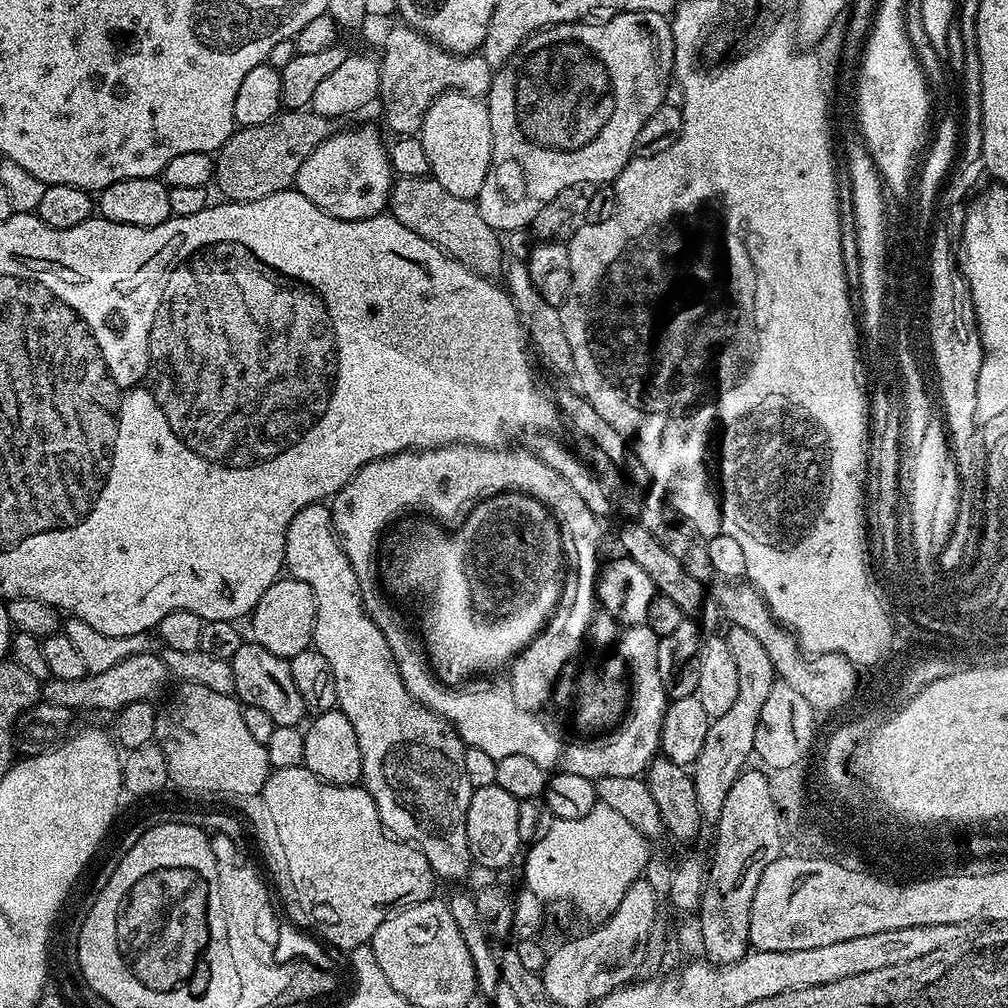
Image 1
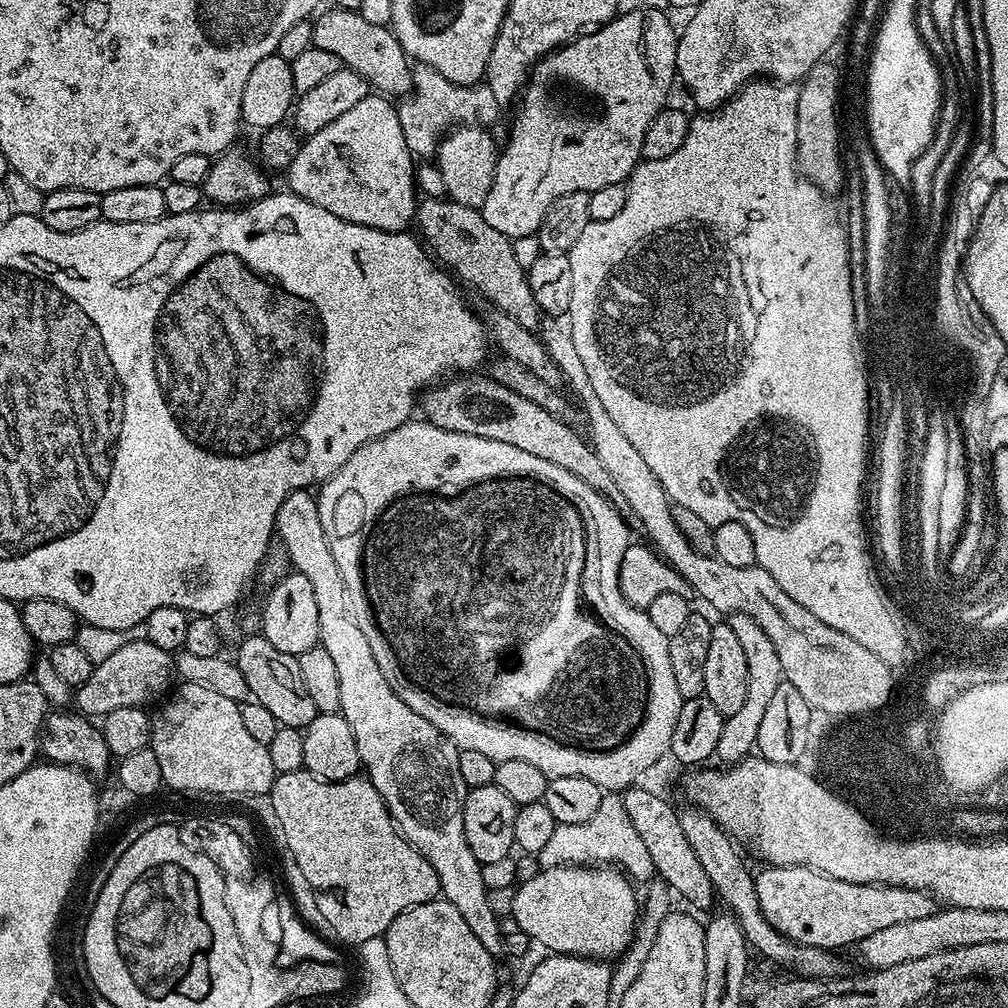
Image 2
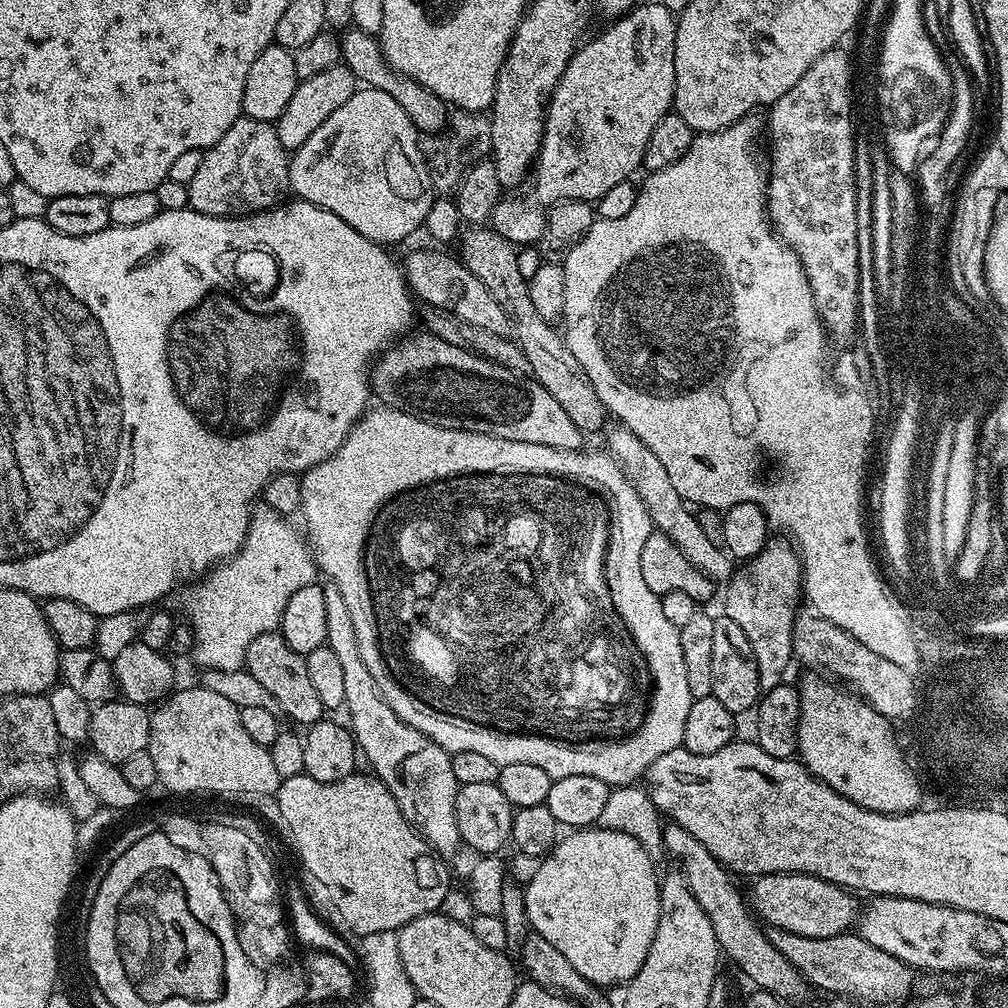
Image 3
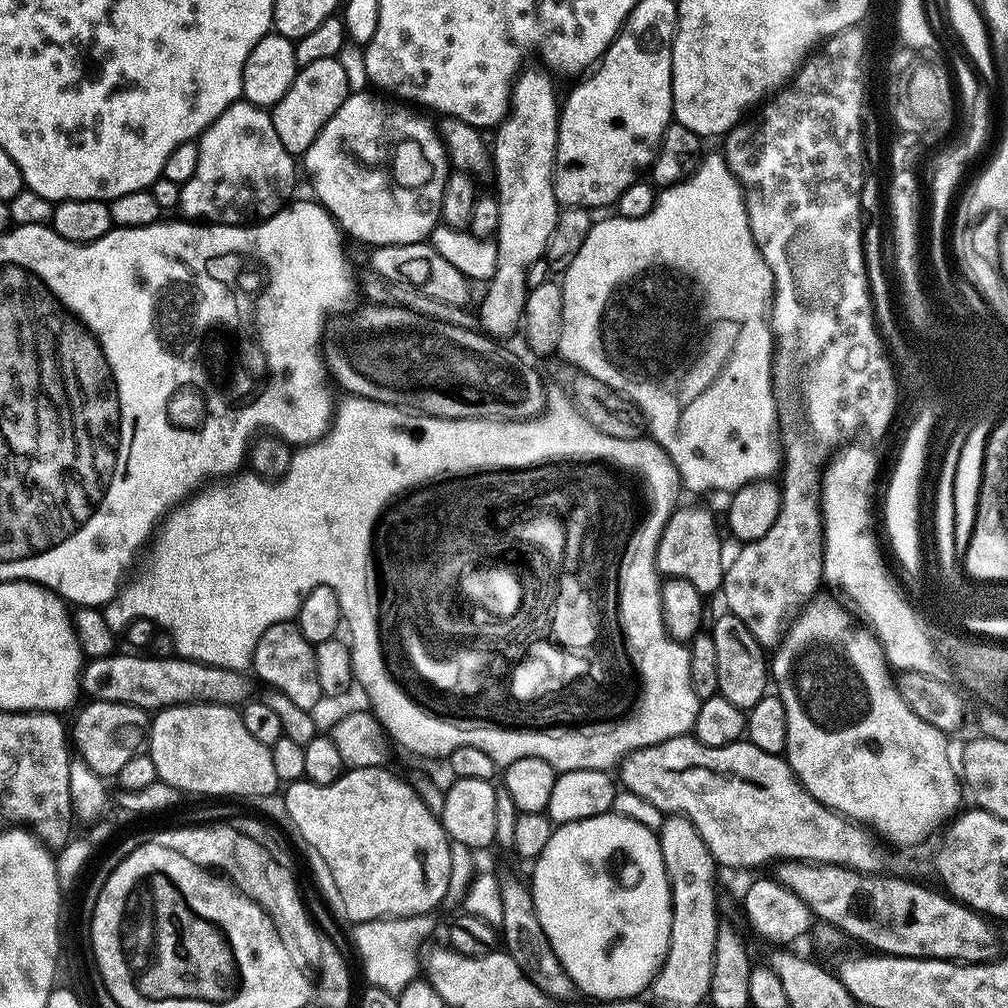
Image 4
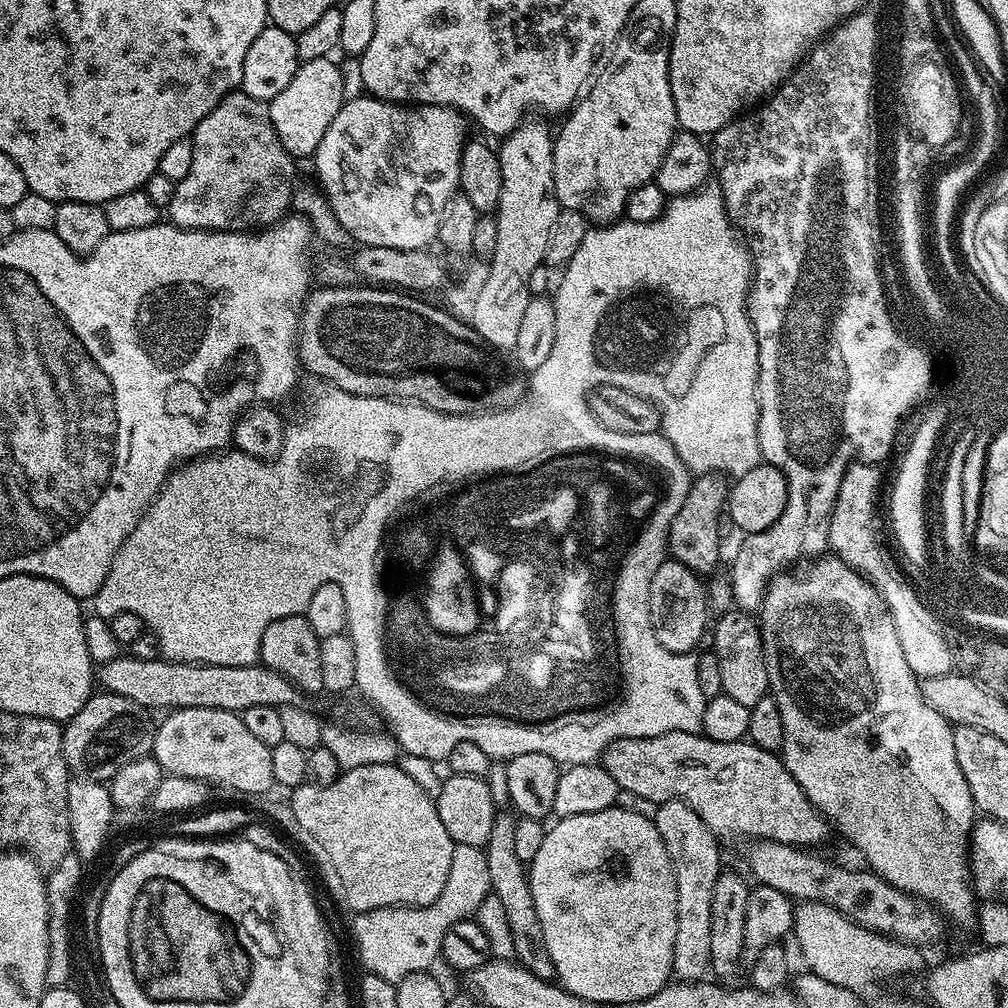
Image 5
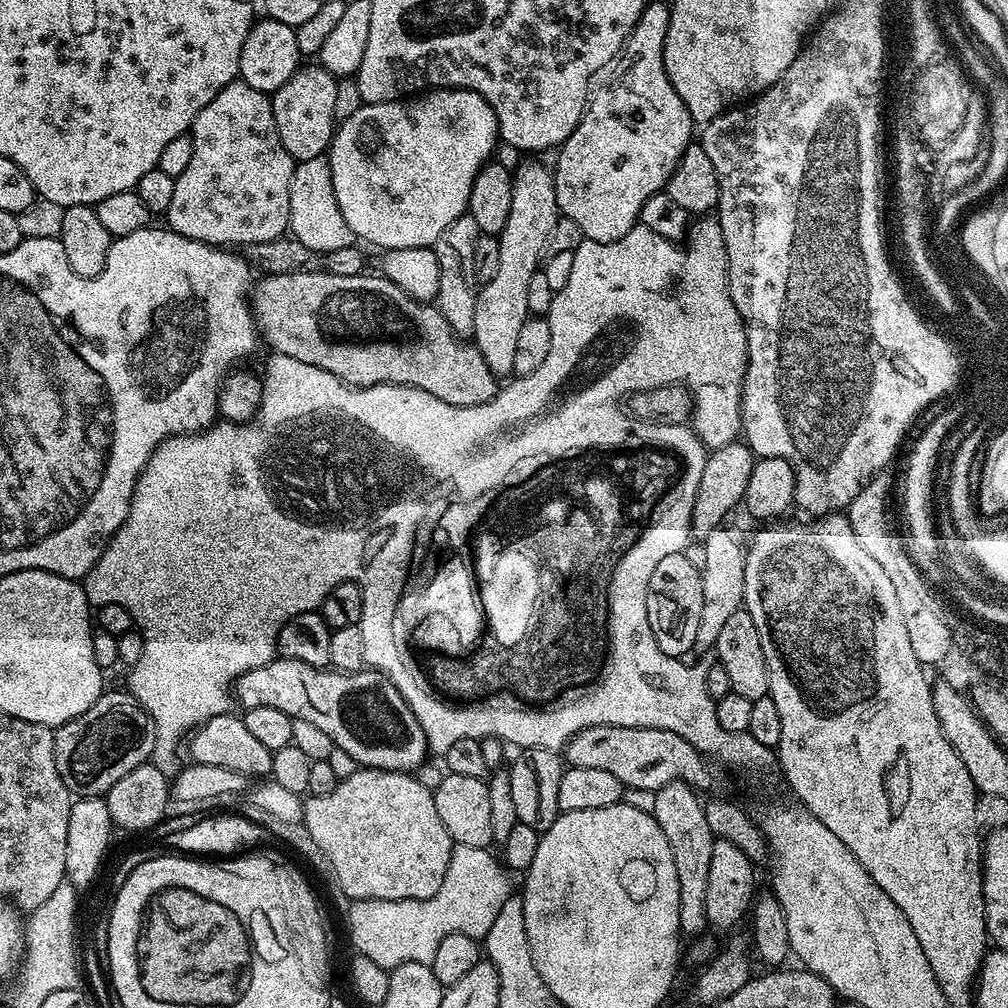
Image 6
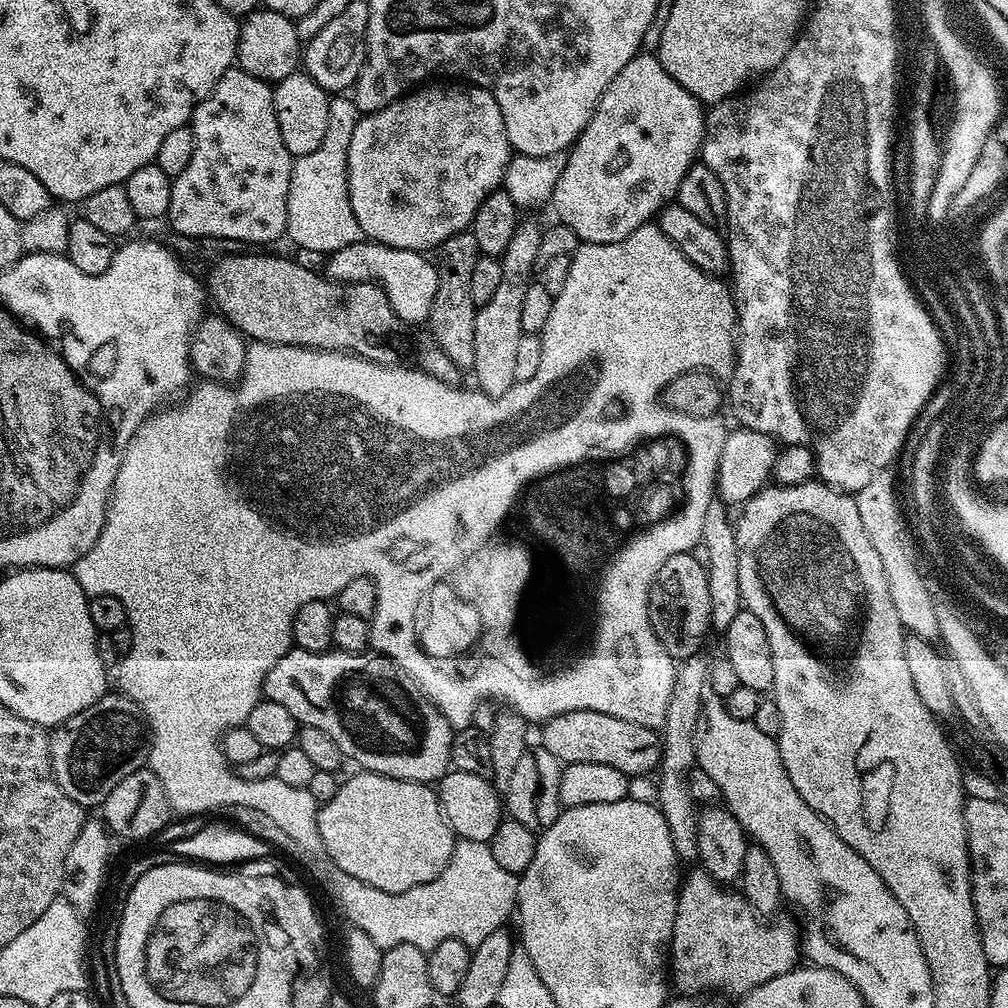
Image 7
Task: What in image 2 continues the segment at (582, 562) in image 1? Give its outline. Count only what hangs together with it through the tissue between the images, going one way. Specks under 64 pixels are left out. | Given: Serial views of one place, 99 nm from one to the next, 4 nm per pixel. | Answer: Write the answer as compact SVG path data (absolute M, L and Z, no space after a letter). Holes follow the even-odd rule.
M413 418L407 424L390 430L390 434L379 436L376 440L367 440L361 448L354 450L354 454L350 454L348 461L329 480L319 485L317 492L320 493L315 493L314 496L318 518L322 518L322 530L326 534L328 549L330 554L334 554L338 574L342 574L348 614L352 617L352 622L358 626L358 630L362 630L362 634L366 634L366 643L370 646L370 654L374 654L375 665L382 673L382 678L386 678L390 690L394 690L394 694L398 694L398 698L402 702L406 702L406 706L410 706L410 710L414 710L414 714L426 718L426 722L430 722L430 726L434 726L454 742L460 740L460 736L456 736L456 732L504 732L504 736L508 736L508 740L504 740L504 752L508 752L508 744L512 744L512 748L520 748L520 744L524 744L524 748L520 748L520 752L532 752L532 756L520 756L518 762L530 762L536 765L540 764L540 760L548 760L548 752L552 752L552 744L544 744L544 740L536 740L536 736L524 736L524 732L516 732L516 728L500 728L500 724L484 724L484 720L476 720L476 716L468 716L468 712L456 712L456 708L444 708L444 704L436 704L436 700L428 700L428 696L424 696L424 692L416 692L416 688L412 688L412 684L408 684L408 680L404 680L404 676L400 676L398 658L394 654L390 642L384 637L380 627L376 625L376 618L372 615L372 607L364 589L364 573L362 571L364 543L368 541L368 534L376 525L376 519L384 513L388 504L392 504L402 496L413 494L455 496L457 492L462 492L474 484L480 484L483 480L499 480L506 476L526 476L542 481L544 484L550 485L556 493L560 493L563 497L576 503L583 514L586 531L585 566L582 576L583 599L589 607L592 606L596 612L594 614L604 625L613 628L625 637L639 654L643 666L652 668L652 678L648 681L648 700L644 721L636 729L644 732L644 736L660 736L660 740L656 740L656 744L652 744L652 748L648 748L648 752L652 752L652 756L656 756L656 752L660 752L660 748L670 748L674 734L674 722L678 722L678 714L682 710L685 698L682 694L678 694L678 682L674 682L674 672L668 672L668 668L673 668L669 650L671 637L663 634L662 630L655 626L647 611L633 607L620 590L622 558L625 557L625 552L632 543L628 526L607 495L594 490L576 474L571 474L554 463L546 462L546 458L538 458L526 450L518 450L518 446L510 446L510 442L498 442L494 438L482 438L474 434L442 430L438 426L429 424L423 418Z

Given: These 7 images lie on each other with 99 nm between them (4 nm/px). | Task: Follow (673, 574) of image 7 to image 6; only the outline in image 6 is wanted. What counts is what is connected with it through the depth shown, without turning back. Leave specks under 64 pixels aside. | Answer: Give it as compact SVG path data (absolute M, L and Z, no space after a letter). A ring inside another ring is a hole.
M680 552L670 554L659 563L646 590L646 614L650 618L654 638L666 654L684 658L688 651L691 653L695 649L698 622L702 618L702 578L697 561Z

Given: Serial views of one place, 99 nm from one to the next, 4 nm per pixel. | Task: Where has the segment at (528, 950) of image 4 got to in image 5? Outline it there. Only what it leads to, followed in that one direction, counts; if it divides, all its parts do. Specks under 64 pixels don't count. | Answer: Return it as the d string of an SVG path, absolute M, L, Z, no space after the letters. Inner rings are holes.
M497 811L494 826L490 826L490 838L483 846L486 867L489 871L491 895L497 896L502 902L503 909L506 910L507 923L510 925L511 937L514 940L515 959L526 970L530 970L530 974L543 980L552 980L556 971L550 962L550 954L546 950L546 938L542 938L542 922L538 922L538 910L534 910L534 894L528 881L526 864L514 851L516 822L517 817L511 811Z

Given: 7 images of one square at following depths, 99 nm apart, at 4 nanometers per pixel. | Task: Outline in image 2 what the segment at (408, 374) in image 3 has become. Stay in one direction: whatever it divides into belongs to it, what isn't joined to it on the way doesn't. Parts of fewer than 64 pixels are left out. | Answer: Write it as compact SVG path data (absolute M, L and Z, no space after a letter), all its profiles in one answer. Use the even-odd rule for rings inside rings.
M456 374L435 386L429 387L427 391L419 397L418 404L424 412L423 419L429 424L438 426L442 430L454 430L462 434L474 434L482 438L494 438L498 442L510 442L510 446L518 446L518 450L526 450L529 454L535 454L538 458L546 458L546 462L554 463L568 470L571 474L576 474L582 481L603 494L615 493L614 478L610 478L606 465L594 454L591 443L581 433L571 429L566 423L548 414L542 406L538 406L532 400L531 395L515 392L512 388L507 388L504 384L499 384L496 380L491 380L488 376L476 376L480 374Z

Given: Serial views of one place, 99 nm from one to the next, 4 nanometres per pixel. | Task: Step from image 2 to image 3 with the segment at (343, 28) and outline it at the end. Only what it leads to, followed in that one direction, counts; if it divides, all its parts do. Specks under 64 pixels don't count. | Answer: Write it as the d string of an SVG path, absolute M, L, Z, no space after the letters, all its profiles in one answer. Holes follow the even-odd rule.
M349 27L340 36L340 54L342 63L356 75L356 79L361 85L377 88L390 94L390 98L394 98L394 102L398 102L398 106L402 106L402 110L406 110L406 118L410 118L410 122L415 126L417 132L435 134L447 129L450 119L449 105L445 104L442 98L438 98L438 94L426 90L426 86L393 72L384 58L384 51L380 49L377 37Z

